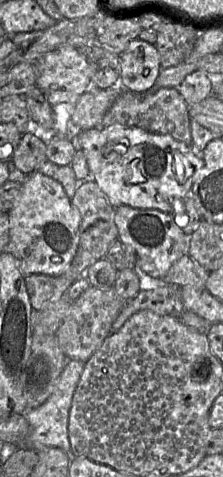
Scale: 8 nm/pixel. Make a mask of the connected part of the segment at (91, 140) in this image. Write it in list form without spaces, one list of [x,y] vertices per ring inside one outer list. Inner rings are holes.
[[[59,103],[53,106],[54,125],[52,128],[44,128],[30,118],[26,132],[35,135],[43,142],[49,142],[55,135],[66,137],[72,141],[76,150],[83,150],[90,172],[95,176],[95,182],[113,207],[126,205],[138,209],[159,210],[169,214],[175,199],[183,200],[186,196],[190,196],[193,174],[204,166],[204,160],[193,150],[192,145],[188,146],[170,135],[152,133],[138,127],[112,125],[81,131],[71,121],[73,105]]]

